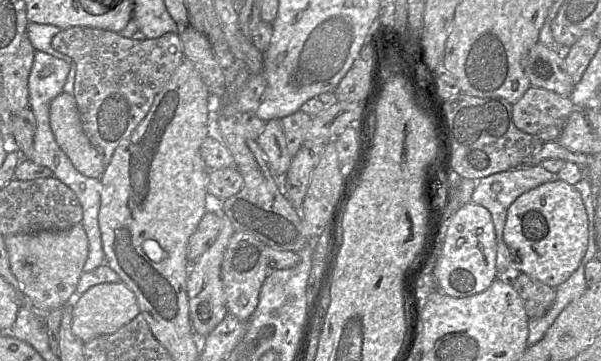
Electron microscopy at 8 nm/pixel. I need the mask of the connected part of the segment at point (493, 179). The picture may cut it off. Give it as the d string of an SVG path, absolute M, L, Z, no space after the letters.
M541 164L521 165L504 172L494 173L478 181L472 194L471 203L481 205L489 210L492 216L497 244L505 244L503 231L506 223L507 211L510 205L523 193L536 188L544 183L559 179L557 173L546 170Z

